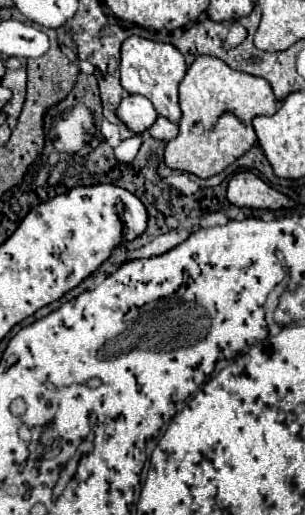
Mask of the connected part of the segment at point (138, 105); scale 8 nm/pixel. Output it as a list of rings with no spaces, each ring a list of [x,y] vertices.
[[[128,95],[126,99],[122,99],[116,109],[116,115],[136,135],[148,131],[158,117],[152,103],[142,95]]]

